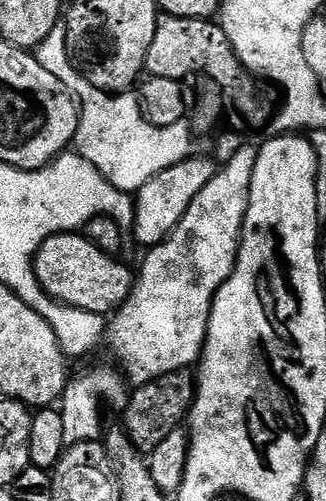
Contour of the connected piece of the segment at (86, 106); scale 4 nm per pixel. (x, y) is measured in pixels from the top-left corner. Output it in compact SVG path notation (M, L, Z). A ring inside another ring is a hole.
M65 26L54 27L52 33L44 37L36 49L36 58L80 104L78 132L73 141L76 153L84 157L84 161L96 165L96 169L100 169L100 173L116 189L136 193L145 183L152 181L156 173L164 173L164 169L172 169L172 165L182 163L195 154L196 139L189 122L157 127L147 119L137 94L101 91L86 80L66 51Z

